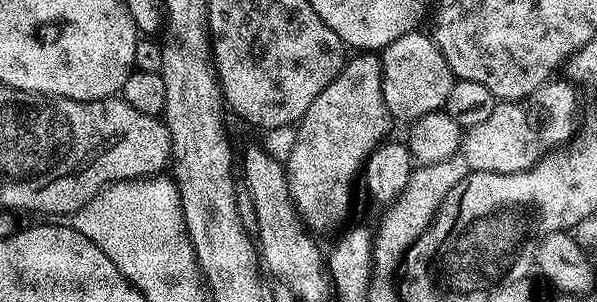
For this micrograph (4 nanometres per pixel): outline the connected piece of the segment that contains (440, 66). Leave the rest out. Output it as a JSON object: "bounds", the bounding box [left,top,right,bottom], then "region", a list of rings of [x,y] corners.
{"bounds":[380,33,456,124],"region":[[[422,33],[400,36],[400,40],[392,40],[392,44],[388,44],[380,54],[384,104],[391,119],[398,121],[399,118],[403,124],[442,110],[448,100],[448,92],[452,92],[456,81],[453,72],[448,68],[448,60],[444,60],[433,37],[429,33]]]}

